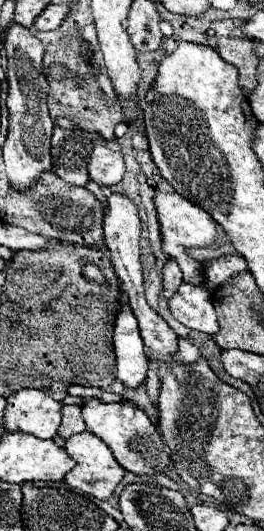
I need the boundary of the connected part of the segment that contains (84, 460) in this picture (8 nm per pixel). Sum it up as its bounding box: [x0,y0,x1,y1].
[64,431,126,499]

